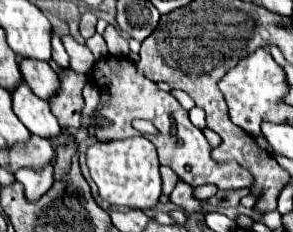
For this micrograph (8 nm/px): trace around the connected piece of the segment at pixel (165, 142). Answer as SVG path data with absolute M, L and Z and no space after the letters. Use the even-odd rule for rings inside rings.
M106 56L100 58L94 64L94 80L96 86L102 88L104 92L110 92L110 98L104 102L100 108L100 120L94 120L92 134L96 136L98 142L108 142L108 140L124 140L130 136L136 136L138 130L132 128L132 120L136 118L146 118L150 120L156 128L156 136L148 136L152 144L156 146L158 160L162 166L172 168L178 178L188 182L190 186L200 186L200 184L214 184L220 190L238 190L238 188L252 188L254 180L248 170L244 170L236 162L216 162L212 160L210 144L202 130L198 130L190 120L188 112L178 104L178 100L160 90L156 82L144 78L144 74L138 72L136 64L130 58L124 56ZM178 140L182 140L182 146L178 146Z

